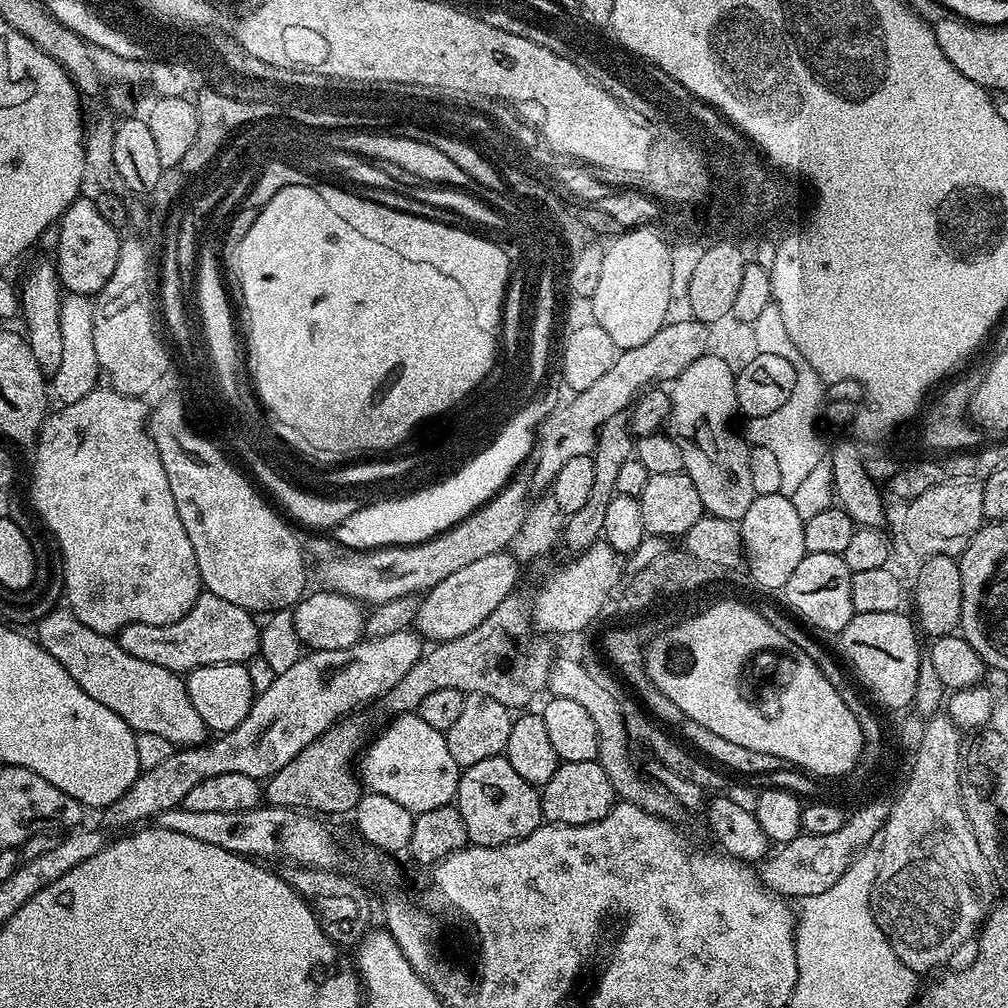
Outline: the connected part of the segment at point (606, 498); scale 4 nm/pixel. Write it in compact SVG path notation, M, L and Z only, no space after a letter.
M624 412L616 413L612 418L601 425L596 436L596 447L592 461L594 462L594 486L590 490L588 499L578 510L574 510L562 528L562 544L569 548L569 553L579 554L584 549L597 543L602 533L602 521L606 518L606 509L609 508L613 496L617 495L616 483L622 466L633 459L634 437L630 427L630 420Z

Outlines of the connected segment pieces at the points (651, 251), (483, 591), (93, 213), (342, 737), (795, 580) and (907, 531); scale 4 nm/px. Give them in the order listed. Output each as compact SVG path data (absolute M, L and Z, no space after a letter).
M647 226L633 227L620 233L621 236L612 245L608 244L603 249L604 272L598 277L598 290L594 290L590 304L592 304L591 319L598 326L602 326L602 330L606 330L610 338L614 338L617 349L623 350L640 346L658 333L669 319L668 307L673 307L674 301L670 290L671 254L668 247Z
M505 550L486 554L486 558L478 558L478 562L470 562L470 566L450 574L450 578L442 578L442 582L423 593L415 631L428 642L462 638L462 634L474 630L478 622L483 622L506 597L517 591L520 569L521 562L512 556L511 551Z
M78 198L68 207L58 221L60 237L56 240L56 260L54 267L60 283L68 292L95 297L97 292L110 282L114 266L118 266L118 250L121 233L102 214L98 214L95 199Z
M356 718L341 719L333 724L331 728L327 728L317 740L310 742L310 746L306 746L306 750L302 750L302 754L298 754L298 758L286 762L286 766L282 766L282 770L278 770L278 774L269 776L262 788L267 803L279 808L307 810L312 814L329 812L330 815L336 816L339 812L355 813L356 803L359 802L362 795L362 781L356 767L358 757L366 747L366 736L364 740L363 726L352 719Z
M806 554L802 558L802 562L798 562L794 574L790 574L790 578L786 578L782 589L785 604L783 607L793 617L803 621L805 625L813 624L820 632L839 634L843 632L854 614L850 602L852 574L852 571L846 566L843 556Z
M951 480L930 486L918 498L907 501L904 512L904 540L920 558L934 555L959 557L984 523L983 483L979 480Z

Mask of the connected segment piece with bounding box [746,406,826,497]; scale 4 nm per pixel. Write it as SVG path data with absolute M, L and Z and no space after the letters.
M783 406L779 410L774 410L773 414L767 416L756 416L751 419L752 424L746 431L747 441L757 448L770 450L777 459L781 473L781 485L778 492L784 496L794 495L800 483L807 479L807 475L816 466L823 463L826 458L826 448L818 434L820 418L808 416L808 412L790 412Z

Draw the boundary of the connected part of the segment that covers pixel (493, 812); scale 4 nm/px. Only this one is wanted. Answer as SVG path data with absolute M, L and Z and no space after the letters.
M503 754L465 767L454 803L460 809L462 822L466 822L469 841L478 848L521 840L542 823L540 792L514 771L514 766L510 766L508 757Z

